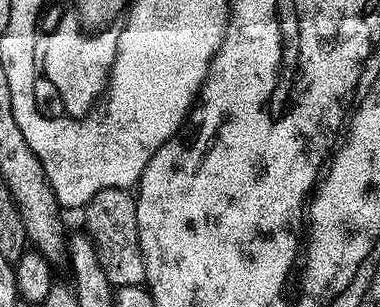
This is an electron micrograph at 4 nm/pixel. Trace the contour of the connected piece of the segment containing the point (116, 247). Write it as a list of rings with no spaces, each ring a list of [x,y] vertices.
[[[123,187],[103,189],[87,204],[89,223],[101,264],[114,288],[139,287],[145,283],[145,257],[141,251],[140,225],[137,215],[137,196]]]

